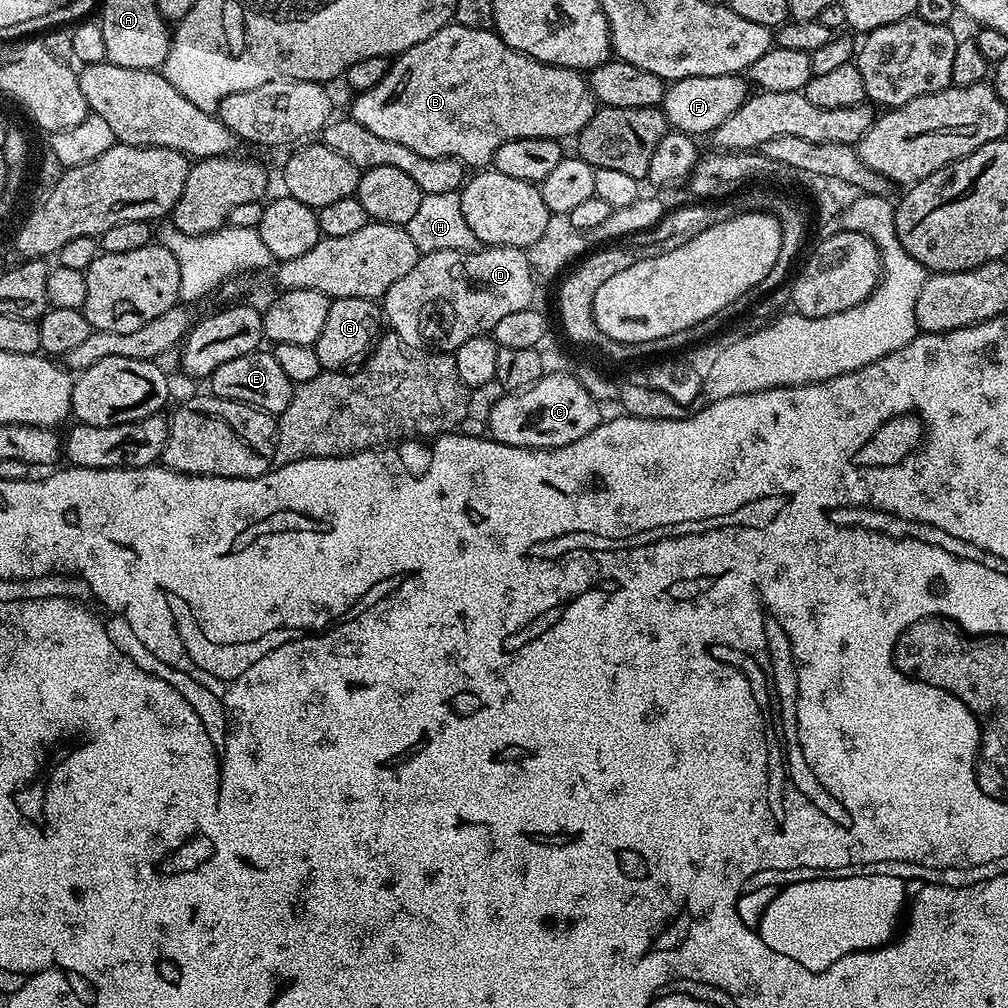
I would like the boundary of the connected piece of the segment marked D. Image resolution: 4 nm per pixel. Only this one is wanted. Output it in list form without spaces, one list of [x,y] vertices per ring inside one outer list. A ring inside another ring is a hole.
[[[484,246],[479,252],[459,252],[458,250],[438,250],[437,252],[426,253],[421,255],[420,260],[414,266],[414,270],[408,271],[402,278],[398,278],[398,282],[394,282],[394,286],[390,286],[390,290],[386,290],[386,294],[382,297],[382,316],[388,324],[391,331],[413,350],[435,350],[437,353],[455,353],[458,346],[462,346],[462,342],[467,342],[469,338],[482,336],[491,333],[498,322],[502,322],[502,318],[506,318],[506,314],[515,314],[517,310],[533,307],[532,295],[536,292],[537,281],[531,270],[528,254],[522,248],[498,248],[495,246]]]

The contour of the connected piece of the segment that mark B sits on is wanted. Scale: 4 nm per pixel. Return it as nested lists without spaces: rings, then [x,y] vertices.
[[[455,22],[445,24],[430,34],[430,38],[399,53],[389,63],[382,82],[359,93],[355,99],[351,119],[356,120],[358,126],[366,126],[370,134],[378,134],[378,138],[386,138],[386,142],[402,142],[402,146],[426,158],[449,156],[472,170],[491,165],[494,150],[498,150],[502,142],[510,142],[514,138],[545,136],[560,140],[564,136],[575,137],[582,126],[594,118],[598,107],[587,79],[577,69],[531,60],[506,46],[504,39],[495,31],[470,30],[470,26]]]

